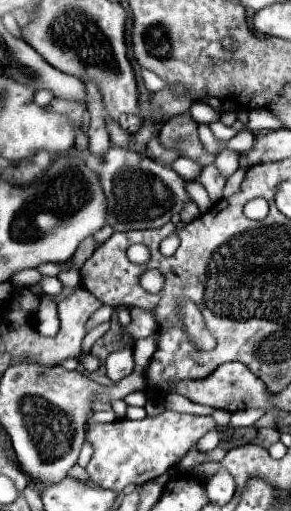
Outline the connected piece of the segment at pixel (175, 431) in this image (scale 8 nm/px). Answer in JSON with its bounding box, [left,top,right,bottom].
[86,409,222,493]

